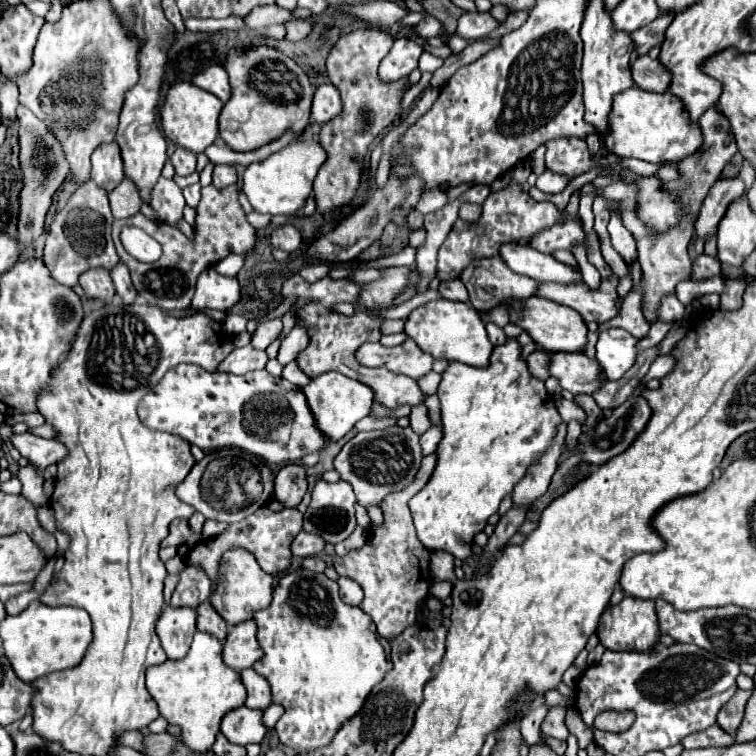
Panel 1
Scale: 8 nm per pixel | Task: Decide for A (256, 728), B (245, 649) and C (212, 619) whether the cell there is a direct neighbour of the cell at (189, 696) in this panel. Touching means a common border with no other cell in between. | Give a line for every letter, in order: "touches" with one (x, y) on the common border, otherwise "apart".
A: touches (227, 712)
B: touches (224, 663)
C: touches (210, 635)

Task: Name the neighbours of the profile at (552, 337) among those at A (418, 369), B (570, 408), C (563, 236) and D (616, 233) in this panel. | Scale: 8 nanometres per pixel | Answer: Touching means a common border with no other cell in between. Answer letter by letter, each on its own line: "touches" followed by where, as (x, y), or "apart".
A: apart
B: apart
C: apart
D: apart

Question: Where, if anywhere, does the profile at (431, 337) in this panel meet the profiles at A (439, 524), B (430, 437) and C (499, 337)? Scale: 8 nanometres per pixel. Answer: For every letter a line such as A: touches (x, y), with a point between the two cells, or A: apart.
A: touches (476, 366)
B: apart
C: touches (488, 336)

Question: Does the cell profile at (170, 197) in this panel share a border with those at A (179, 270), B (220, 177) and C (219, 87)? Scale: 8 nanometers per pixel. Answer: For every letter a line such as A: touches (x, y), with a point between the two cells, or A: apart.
A: touches (166, 224)
B: apart
C: apart

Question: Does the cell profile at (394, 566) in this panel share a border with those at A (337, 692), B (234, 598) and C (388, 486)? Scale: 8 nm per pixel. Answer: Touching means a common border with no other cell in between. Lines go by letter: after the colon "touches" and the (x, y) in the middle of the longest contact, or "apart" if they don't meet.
A: touches (373, 623)
B: apart
C: touches (406, 485)

